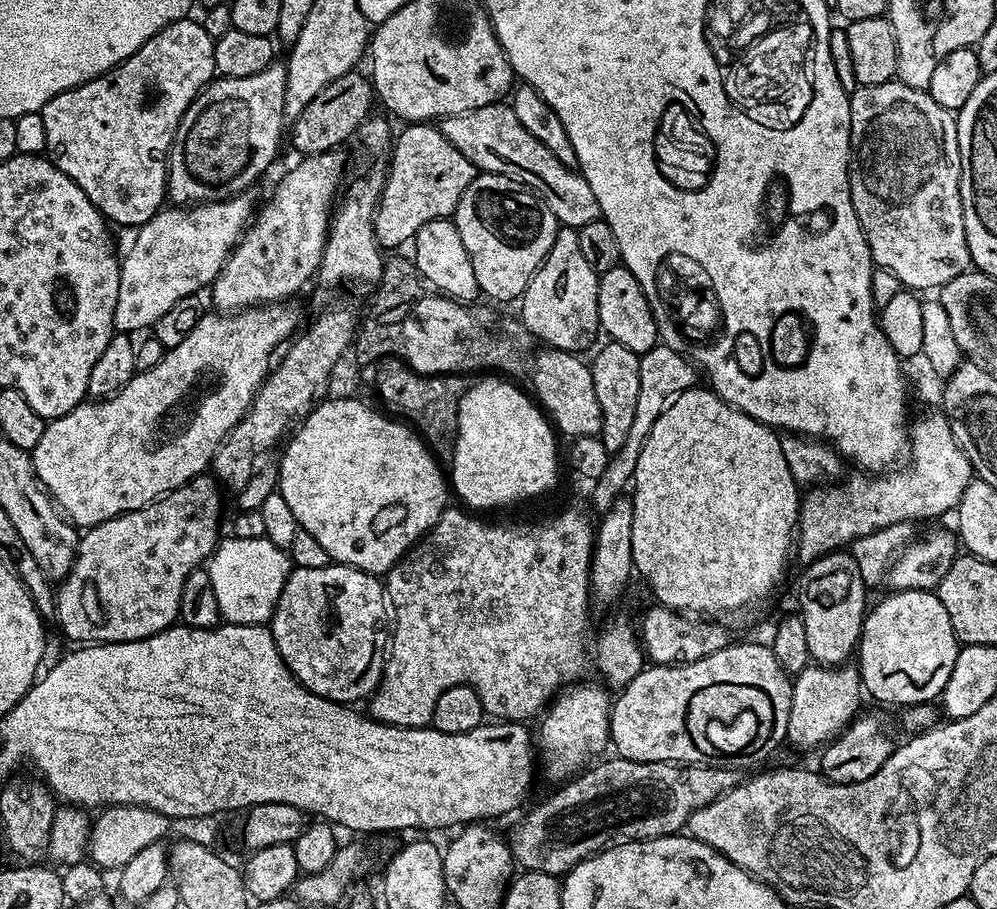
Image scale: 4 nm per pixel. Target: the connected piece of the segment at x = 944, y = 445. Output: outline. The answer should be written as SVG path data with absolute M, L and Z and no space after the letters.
M932 410L916 419L912 424L912 455L914 454L914 466L887 471L883 476L872 477L864 472L856 472L848 482L842 486L832 488L816 486L809 489L803 495L800 504L800 518L798 521L798 533L796 536L796 548L804 562L811 562L817 556L826 556L829 552L837 551L852 543L858 537L876 533L886 526L896 525L906 521L921 522L936 518L946 512L951 513L959 507L962 494L966 486L974 478L972 464L965 452L957 444L953 430L943 411Z

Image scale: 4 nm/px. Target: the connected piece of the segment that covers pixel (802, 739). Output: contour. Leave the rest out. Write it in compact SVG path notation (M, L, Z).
M809 666L795 673L786 737L789 745L792 743L796 748L819 749L835 740L856 719L861 711L860 670L856 666L846 667L848 666Z

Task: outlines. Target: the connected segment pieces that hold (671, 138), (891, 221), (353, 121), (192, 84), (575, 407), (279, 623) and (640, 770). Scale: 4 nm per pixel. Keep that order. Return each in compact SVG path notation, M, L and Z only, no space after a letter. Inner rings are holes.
M678 98L678 102L674 102L674 99L669 101L668 106L662 110L660 122L662 128L668 128L668 144L650 150L650 158L654 158L654 162L651 162L653 167L672 180L672 188L680 180L684 180L684 194L701 197L703 193L709 193L712 181L716 181L716 172L719 172L719 156L724 150L723 142L718 141L716 133L712 136L700 136L700 128L696 128L686 118L686 103L682 98Z
M896 78L887 80L885 84L866 84L857 87L850 96L850 146L852 151L848 162L848 181L852 191L854 210L858 214L858 222L864 231L866 242L870 246L872 263L875 267L890 270L894 278L900 280L901 285L908 290L921 290L932 288L939 290L950 278L958 278L958 274L969 271L972 264L972 255L966 242L966 226L964 225L964 207L960 201L960 171L962 158L958 150L958 130L956 129L956 116L938 102L925 89L914 89L900 83Z
M353 70L342 74L342 78L334 78L302 114L298 114L296 120L291 121L292 144L300 151L301 157L322 154L339 149L348 139L355 137L360 131L362 122L373 115L372 100L374 104L374 89L372 81L360 70Z
M185 18L167 24L133 56L114 65L110 71L46 102L39 114L46 125L48 159L78 185L90 202L94 202L105 221L113 225L144 224L165 207L168 152L182 114L192 105L192 99L208 87L215 72L214 38L206 34L203 23L196 21L195 24L192 18Z
M545 347L543 351L535 353L534 371L530 376L530 380L536 383L535 399L542 405L543 411L550 414L551 423L561 433L564 431L568 438L599 436L602 410L598 410L598 394L594 394L591 367L585 361L583 364L577 353L549 347Z
M329 562L318 570L293 567L270 621L274 642L296 679L314 694L337 704L352 706L357 703L355 700L367 701L384 676L386 588L376 580L379 579L373 573L351 568L349 564Z
M601 759L573 775L555 789L557 792L530 809L512 833L507 833L513 861L521 869L560 878L578 862L614 844L675 836L698 809L734 790L742 779L738 768L611 759Z

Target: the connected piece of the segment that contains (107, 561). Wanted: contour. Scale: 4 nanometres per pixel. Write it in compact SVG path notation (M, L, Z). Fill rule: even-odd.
M201 474L188 481L180 488L175 488L173 492L166 496L159 497L147 504L144 508L139 508L133 512L123 512L121 516L110 518L106 522L96 524L93 528L87 529L80 537L80 544L76 547L76 557L74 566L70 574L66 574L64 579L59 581L56 588L56 620L60 628L69 636L72 642L95 642L97 644L117 644L127 640L141 640L147 636L158 634L162 630L173 627L177 623L180 615L180 603L182 602L182 586L186 583L186 578L194 569L201 567L211 557L216 550L216 545L222 539L220 533L220 515L224 512L224 496L220 493L220 488L216 485L216 480L209 474Z

